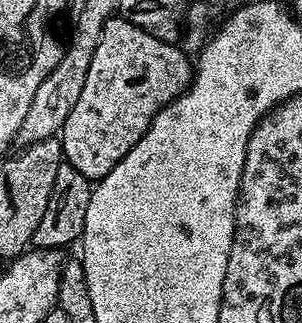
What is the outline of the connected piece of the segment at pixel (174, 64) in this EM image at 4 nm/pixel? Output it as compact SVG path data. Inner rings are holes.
M106 19L100 29L96 53L92 53L92 65L88 65L88 77L84 77L84 89L80 89L80 97L76 97L76 105L72 105L72 113L68 113L60 132L65 162L84 173L88 180L104 178L126 156L128 149L144 137L156 113L190 86L192 63L186 60L180 48L178 43L165 43L160 37L152 37L152 33L144 33L144 29L132 25L127 19Z

